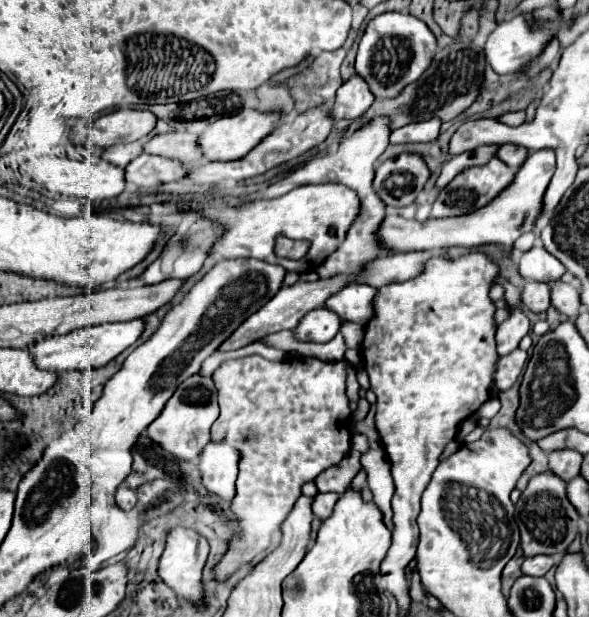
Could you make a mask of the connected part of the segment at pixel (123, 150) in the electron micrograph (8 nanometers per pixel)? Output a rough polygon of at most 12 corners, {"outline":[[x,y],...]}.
{"outline":[[142,140],[106,148],[102,158],[120,168],[142,154]]}

